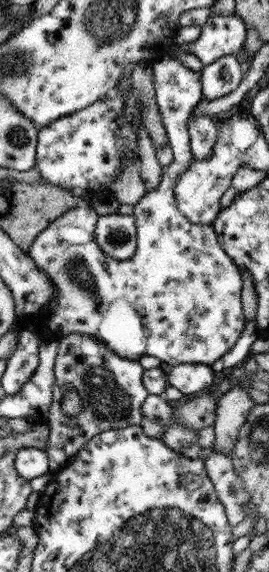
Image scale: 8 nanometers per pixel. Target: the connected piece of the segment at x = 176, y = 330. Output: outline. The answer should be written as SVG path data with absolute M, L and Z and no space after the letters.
M169 56L153 62L152 67L156 104L174 161L163 169L160 185L148 190L134 205L134 218L138 224L135 254L130 259L120 261L100 250L94 239L100 216L90 205L66 211L36 237L27 251L36 267L48 275L54 287L50 304L42 306L36 315L30 316L27 321L41 339L47 337L59 341L70 333L92 335L120 358L134 362L151 356L169 368L184 363L211 365L230 351L246 327L247 319L241 301L243 279L238 266L220 245L212 225L192 224L180 212L175 200L178 176L180 172L188 169L188 165L194 160L187 124L194 109L203 99L201 72L188 69Z

